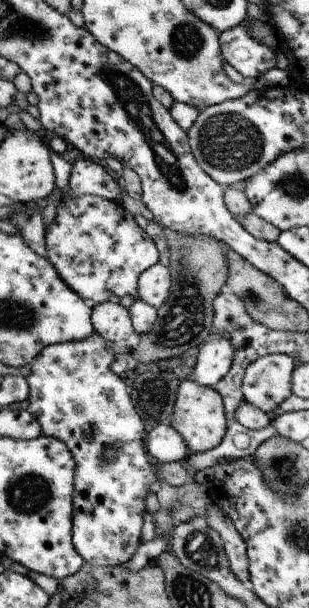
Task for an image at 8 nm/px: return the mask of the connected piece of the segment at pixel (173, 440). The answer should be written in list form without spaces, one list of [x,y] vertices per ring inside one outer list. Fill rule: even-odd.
[[[158,424],[147,436],[147,453],[154,462],[182,462],[189,453],[183,436],[171,425]]]

